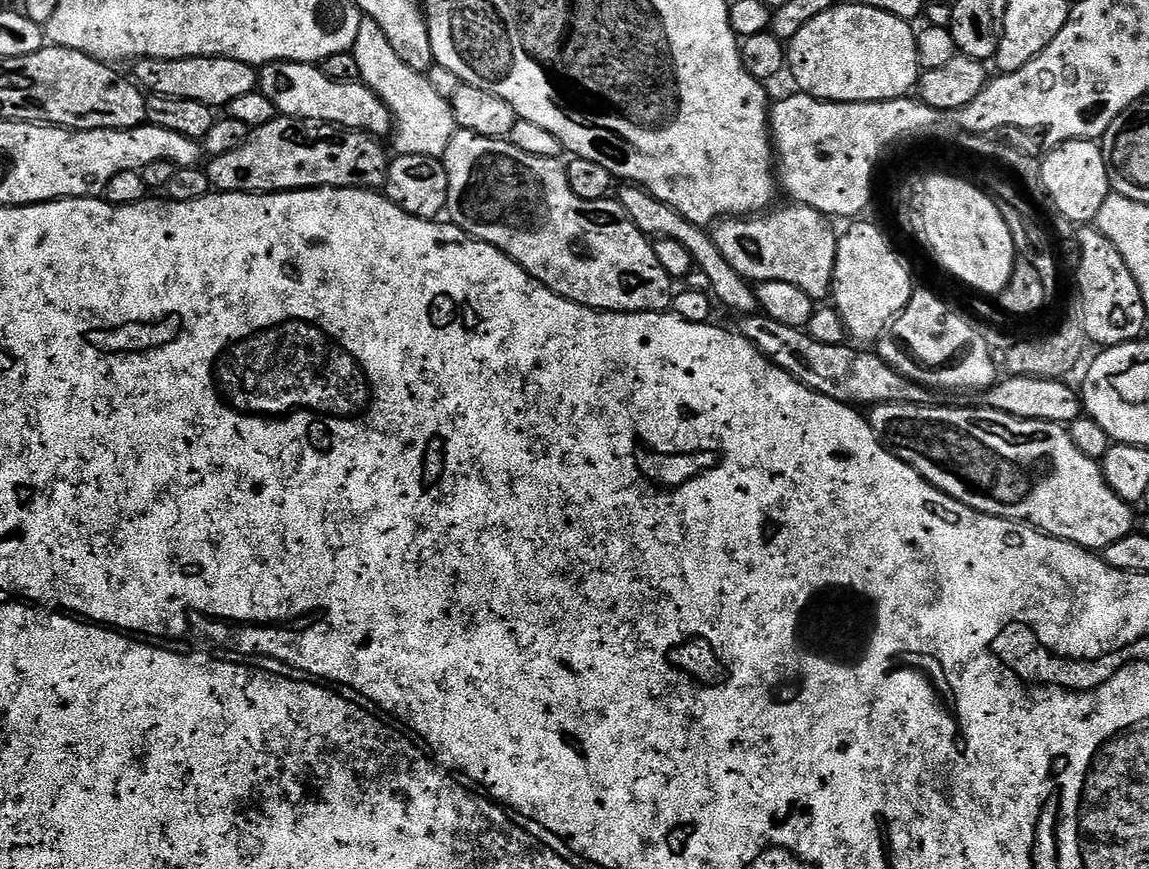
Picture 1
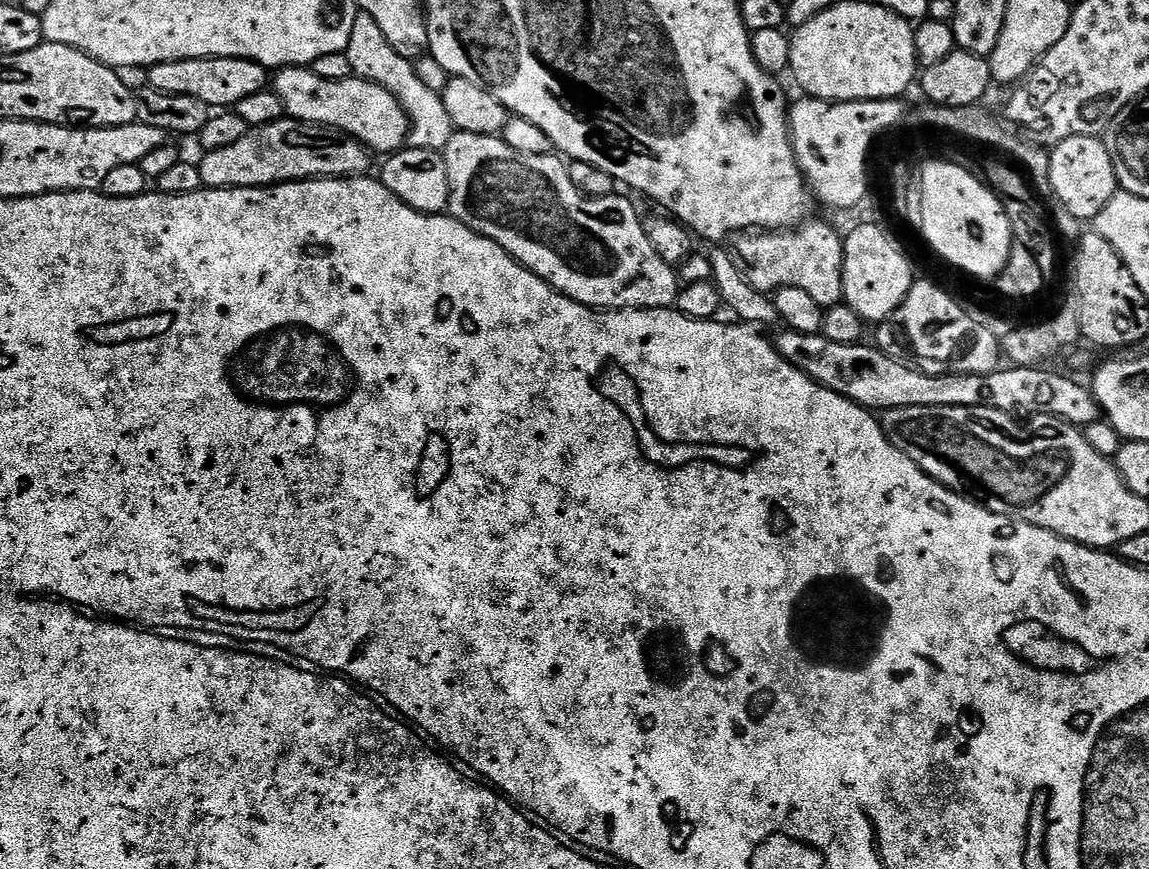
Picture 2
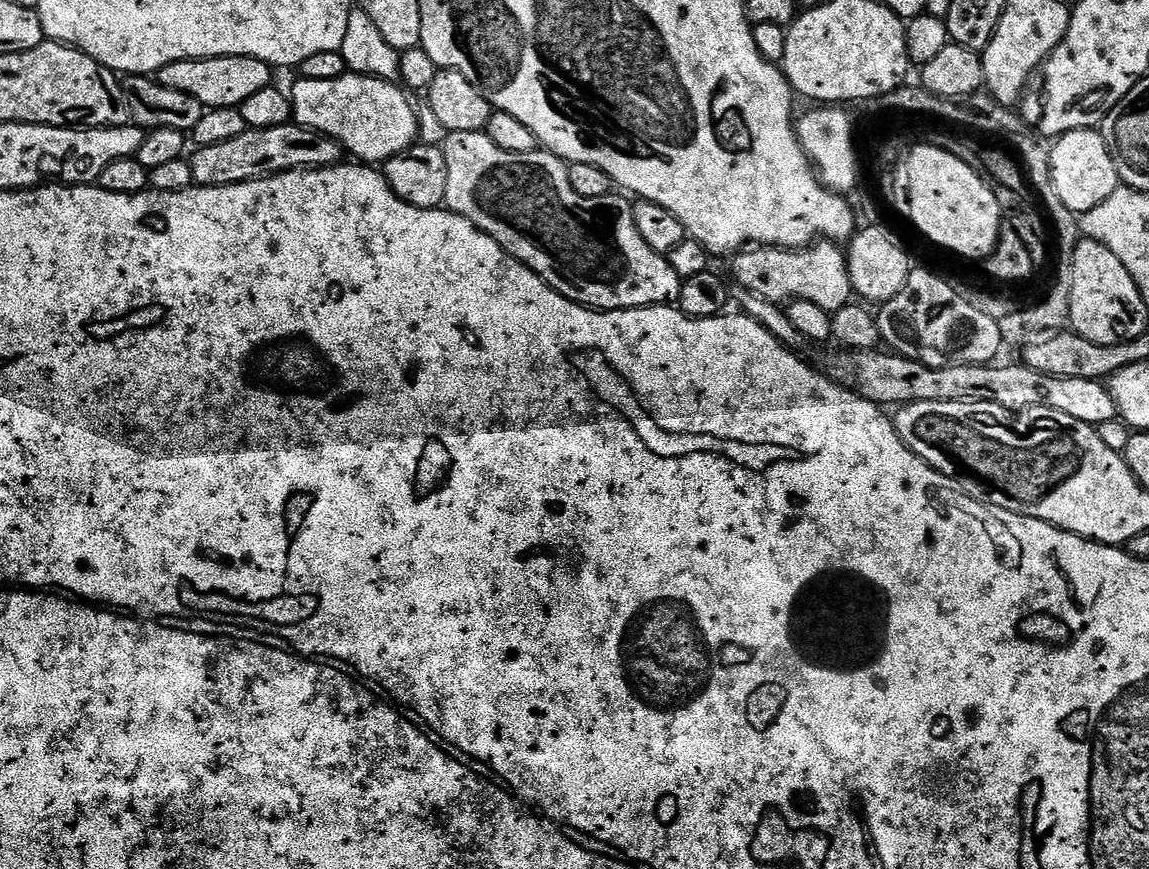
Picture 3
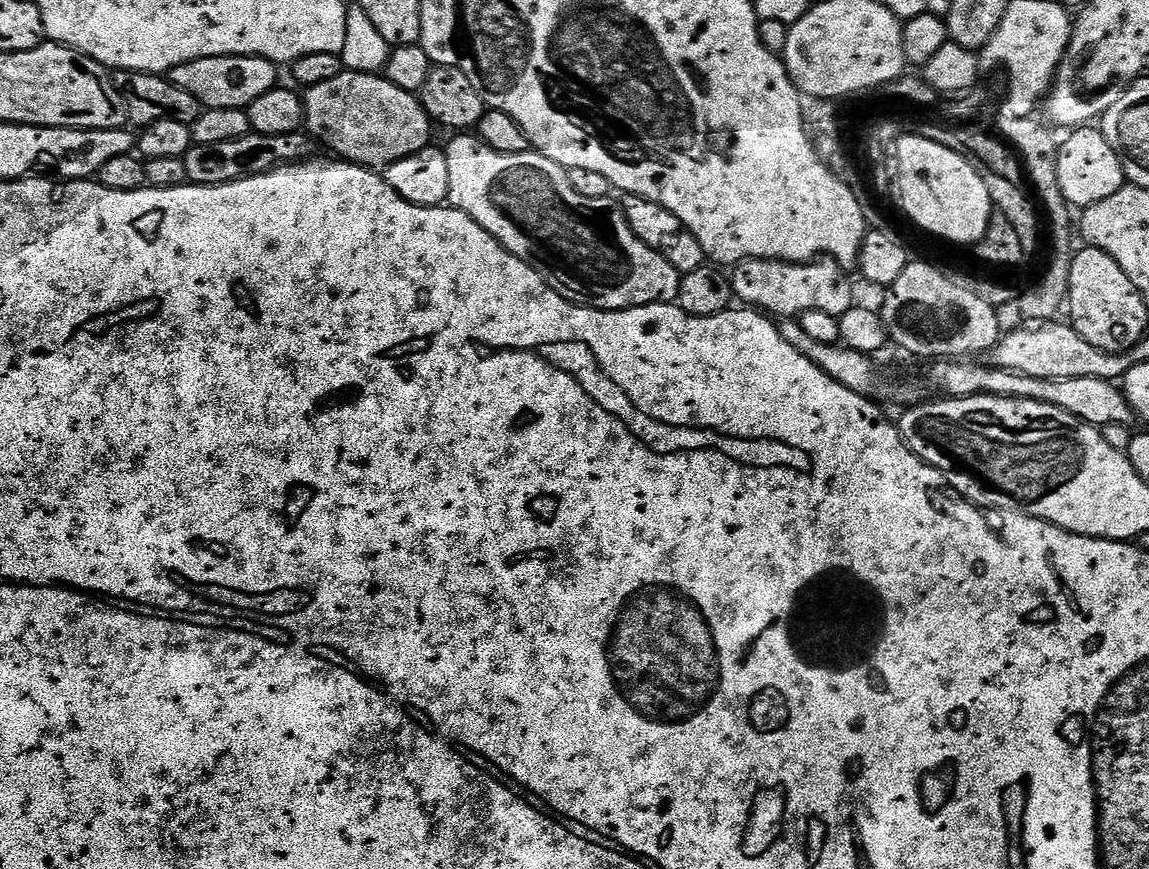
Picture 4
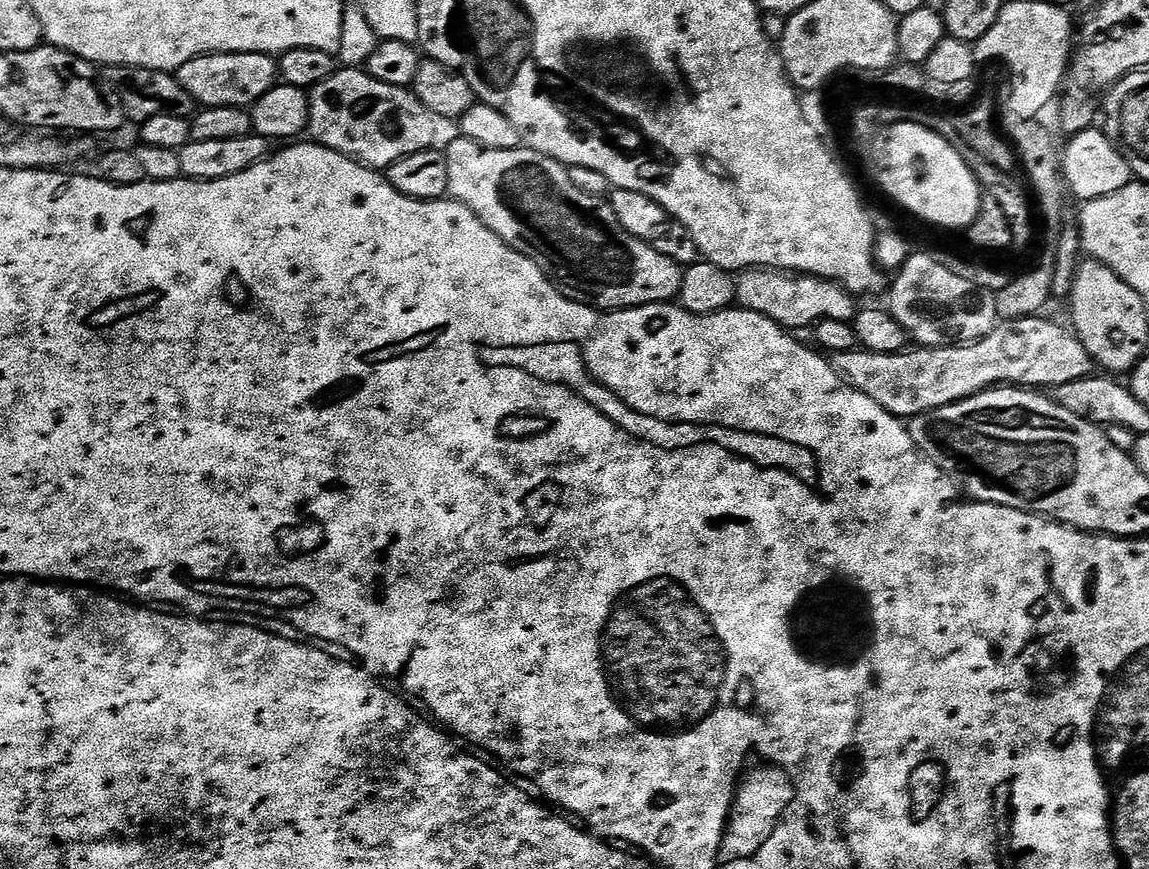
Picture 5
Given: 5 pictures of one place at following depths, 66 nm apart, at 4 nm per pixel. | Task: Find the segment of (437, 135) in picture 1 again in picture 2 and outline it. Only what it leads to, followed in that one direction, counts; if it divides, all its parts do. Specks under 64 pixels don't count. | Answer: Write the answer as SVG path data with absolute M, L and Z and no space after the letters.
M357 11L354 18L354 30L350 30L350 40L345 48L347 60L350 62L352 73L357 79L370 81L372 84L378 84L385 88L387 92L393 94L396 100L404 108L404 112L408 116L409 127L407 143L411 148L428 149L430 151L443 151L446 142L450 140L453 134L453 126L446 114L443 97L432 90L427 89L421 81L419 81L415 65L398 54L390 42L387 42L386 36L382 34L382 29L378 26L378 22L374 22L374 18L370 18L370 14Z

